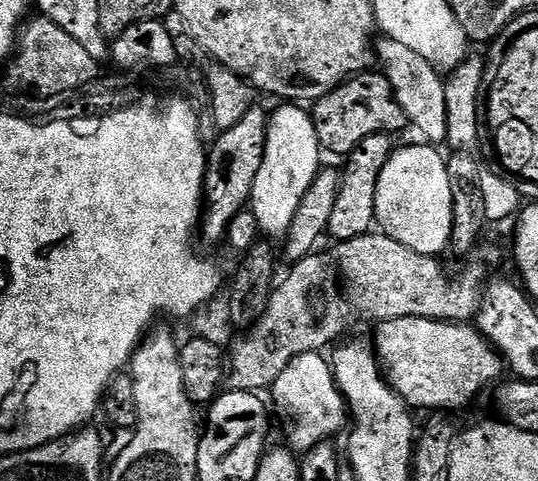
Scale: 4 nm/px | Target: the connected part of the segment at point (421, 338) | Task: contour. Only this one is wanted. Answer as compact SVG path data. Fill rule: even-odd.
M404 316L400 320L392 320L391 322L379 322L376 329L378 330L372 337L372 345L374 352L378 356L378 365L382 367L390 387L396 391L406 402L407 406L418 410L430 410L426 412L446 412L442 410L462 410L465 406L470 406L478 398L478 393L481 390L489 391L495 384L501 383L502 370L504 374L504 363L501 354L495 350L494 346L488 341L481 332L479 332L473 325L470 324L455 324L453 322L437 322L431 318L417 318L416 316Z

